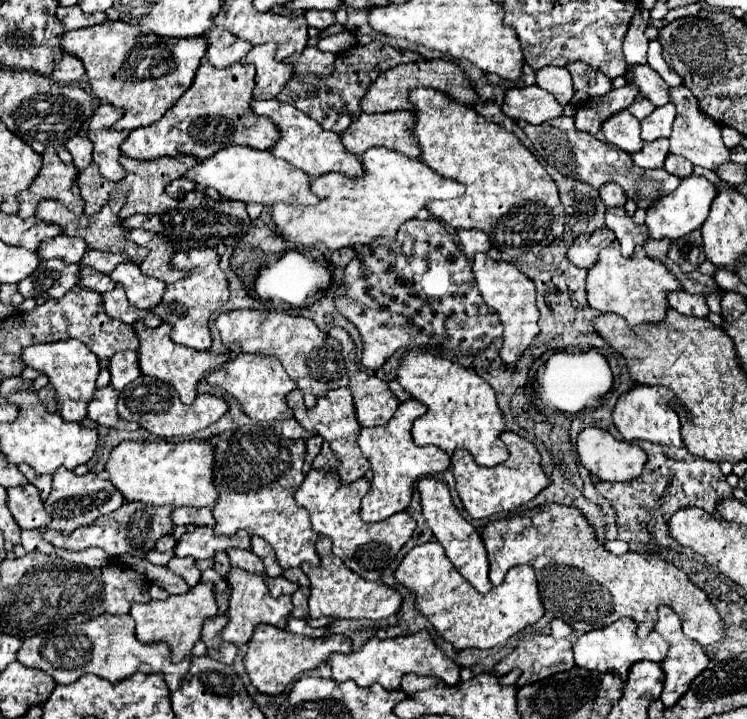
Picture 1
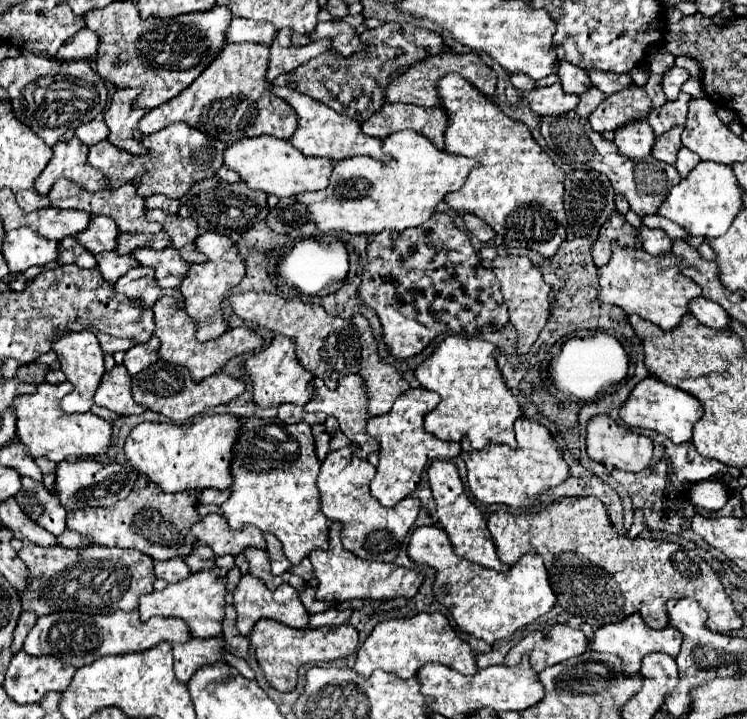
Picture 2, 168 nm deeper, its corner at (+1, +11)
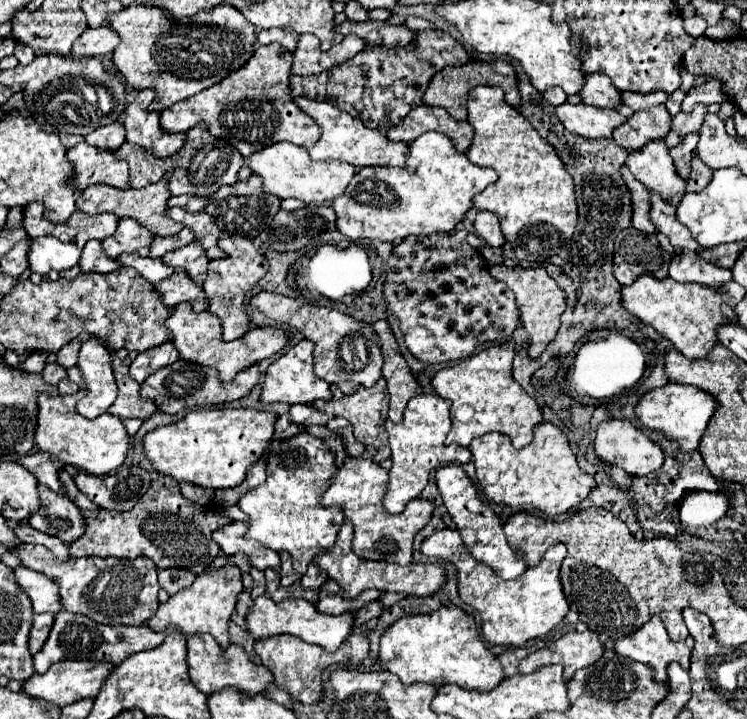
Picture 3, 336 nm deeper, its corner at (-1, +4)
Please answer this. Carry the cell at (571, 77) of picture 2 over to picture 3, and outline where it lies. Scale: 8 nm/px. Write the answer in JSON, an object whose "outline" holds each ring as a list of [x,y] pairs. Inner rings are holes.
{"outline":[[[589,74],[585,78],[585,88],[581,90],[581,98],[587,106],[597,108],[617,108],[621,102],[621,94],[617,96],[617,88],[603,74]]]}

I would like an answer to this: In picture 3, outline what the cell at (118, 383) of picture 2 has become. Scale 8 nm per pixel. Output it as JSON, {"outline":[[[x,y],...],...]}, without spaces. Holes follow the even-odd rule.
{"outline":[[[113,360],[113,372],[119,384],[119,396],[109,408],[111,414],[119,418],[149,418],[153,412],[157,412],[157,406],[151,398],[143,398],[139,394],[141,384],[129,376],[129,364],[125,360]]]}

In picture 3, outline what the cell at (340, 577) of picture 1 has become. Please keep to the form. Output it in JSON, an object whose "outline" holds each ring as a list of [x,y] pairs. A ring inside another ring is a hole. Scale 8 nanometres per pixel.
{"outline":[[[345,522],[343,528],[339,530],[339,536],[337,536],[333,548],[321,552],[315,558],[315,564],[319,564],[329,574],[329,578],[333,578],[337,584],[341,584],[347,598],[359,596],[367,588],[377,588],[381,592],[405,592],[405,594],[429,596],[445,582],[445,568],[441,568],[439,564],[415,564],[415,562],[411,562],[409,566],[391,566],[385,560],[377,560],[377,562],[365,560],[353,552],[351,540],[353,540],[353,524]]]}

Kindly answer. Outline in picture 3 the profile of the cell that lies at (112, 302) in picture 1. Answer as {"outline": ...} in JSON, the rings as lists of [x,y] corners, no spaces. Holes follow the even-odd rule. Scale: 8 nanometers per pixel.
{"outline":[[[175,270],[173,276],[157,284],[157,290],[163,294],[163,304],[169,308],[181,302],[193,304],[193,310],[199,312],[207,308],[207,296],[203,292],[203,286],[193,284],[193,280],[189,280],[189,274],[185,270]]]}

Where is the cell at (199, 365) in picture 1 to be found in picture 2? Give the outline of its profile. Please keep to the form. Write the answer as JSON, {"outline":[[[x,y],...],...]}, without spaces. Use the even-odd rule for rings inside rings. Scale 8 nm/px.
{"outline":[[[173,297],[159,299],[153,305],[153,313],[155,313],[155,331],[153,331],[153,335],[161,341],[159,359],[163,359],[167,363],[173,363],[173,365],[183,365],[185,369],[189,369],[191,379],[195,383],[199,383],[201,379],[205,379],[209,375],[215,375],[221,369],[221,365],[225,361],[229,361],[231,357],[247,353],[247,351],[253,351],[253,349],[259,349],[263,345],[263,339],[257,333],[249,331],[247,327],[229,329],[217,339],[199,343],[195,339],[195,323],[191,321],[191,317],[187,317],[187,313],[183,309],[175,307],[175,299]]]}

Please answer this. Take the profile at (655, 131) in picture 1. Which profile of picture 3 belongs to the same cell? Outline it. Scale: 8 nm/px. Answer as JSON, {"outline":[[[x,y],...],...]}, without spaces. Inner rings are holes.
{"outline":[[[697,104],[697,106],[693,108],[693,112],[689,112],[689,114],[679,112],[679,114],[673,118],[673,126],[671,126],[669,136],[665,138],[665,144],[667,144],[669,148],[673,148],[673,146],[677,146],[677,144],[681,142],[681,138],[685,138],[687,134],[699,132],[701,126],[703,126],[705,114],[707,114],[707,104]]]}

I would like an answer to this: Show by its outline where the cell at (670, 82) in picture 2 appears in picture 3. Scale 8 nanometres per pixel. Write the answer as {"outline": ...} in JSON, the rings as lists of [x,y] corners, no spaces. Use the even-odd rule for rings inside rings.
{"outline":[[[709,80],[707,84],[699,86],[699,88],[691,88],[687,92],[687,98],[683,100],[681,110],[683,112],[691,112],[695,104],[703,102],[703,104],[721,104],[725,102],[727,96],[723,92],[723,82],[721,80]]]}

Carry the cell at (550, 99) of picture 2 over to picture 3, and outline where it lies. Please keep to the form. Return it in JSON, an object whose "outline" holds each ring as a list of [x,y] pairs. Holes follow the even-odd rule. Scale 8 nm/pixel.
{"outline":[[[561,104],[555,108],[557,118],[563,122],[563,126],[569,132],[575,132],[585,138],[601,140],[601,138],[611,138],[613,130],[621,124],[627,122],[625,116],[621,116],[617,110],[609,112],[607,108],[593,108],[587,104]]]}

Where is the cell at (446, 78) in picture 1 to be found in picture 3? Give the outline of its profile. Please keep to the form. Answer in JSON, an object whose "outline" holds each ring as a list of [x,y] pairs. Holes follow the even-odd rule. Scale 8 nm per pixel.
{"outline":[[[493,60],[493,62],[469,62],[465,66],[449,66],[443,68],[439,74],[433,76],[427,92],[425,92],[425,104],[429,106],[441,106],[451,112],[455,120],[467,120],[467,98],[469,90],[473,86],[501,86],[505,90],[505,96],[511,106],[521,106],[521,94],[517,88],[517,74],[511,66],[511,62],[505,60]]]}

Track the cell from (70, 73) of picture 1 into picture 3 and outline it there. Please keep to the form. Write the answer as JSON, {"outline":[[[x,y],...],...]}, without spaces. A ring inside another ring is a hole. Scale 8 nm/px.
{"outline":[[[101,26],[101,28],[87,28],[81,38],[77,40],[77,44],[73,44],[73,58],[85,58],[85,56],[107,56],[113,54],[113,50],[117,48],[117,44],[121,42],[119,34],[109,28],[109,26]]]}

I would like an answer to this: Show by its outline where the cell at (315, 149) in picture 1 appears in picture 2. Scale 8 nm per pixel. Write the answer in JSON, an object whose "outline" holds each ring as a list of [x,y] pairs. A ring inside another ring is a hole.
{"outline":[[[269,87],[269,91],[275,95],[275,97],[281,97],[285,99],[297,113],[297,121],[299,121],[299,127],[297,131],[293,133],[293,137],[289,139],[289,143],[299,149],[303,155],[309,155],[309,157],[325,157],[325,159],[331,159],[333,163],[345,159],[345,157],[353,157],[353,155],[367,155],[371,159],[377,159],[377,161],[385,161],[387,155],[381,151],[381,141],[375,141],[373,137],[367,137],[361,129],[359,129],[359,123],[349,119],[349,117],[343,117],[339,113],[335,113],[333,109],[327,109],[323,103],[295,91],[295,89],[289,89],[289,87]]]}

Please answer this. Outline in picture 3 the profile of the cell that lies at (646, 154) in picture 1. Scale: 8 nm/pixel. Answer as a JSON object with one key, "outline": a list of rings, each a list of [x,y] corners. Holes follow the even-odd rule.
{"outline":[[[693,134],[693,136],[685,136],[685,140],[671,148],[671,156],[677,164],[677,172],[681,172],[681,176],[689,176],[691,174],[691,160],[695,158],[695,148],[697,148],[697,142],[699,142],[699,134]]]}

